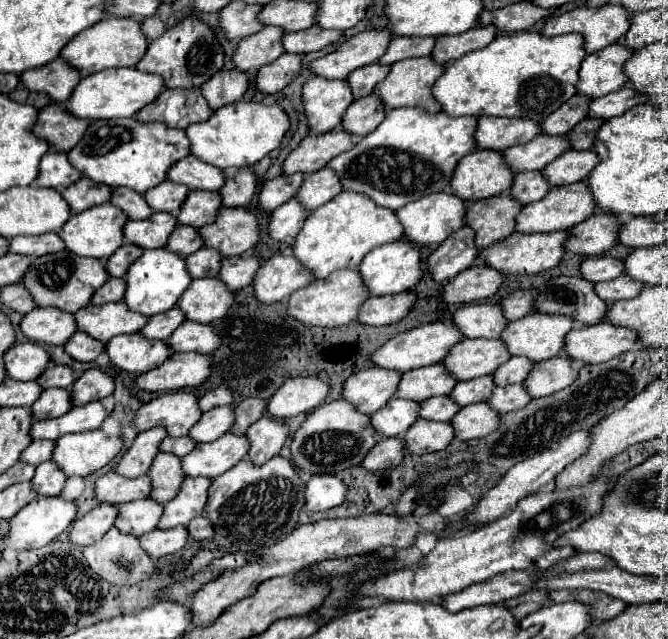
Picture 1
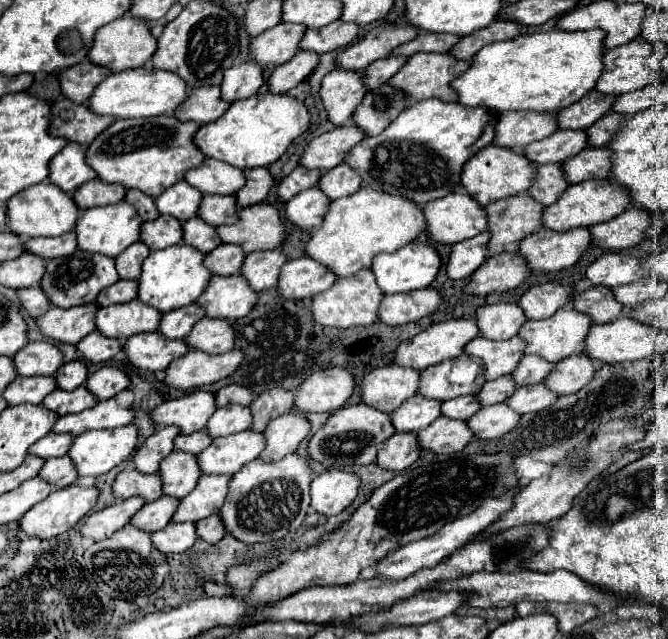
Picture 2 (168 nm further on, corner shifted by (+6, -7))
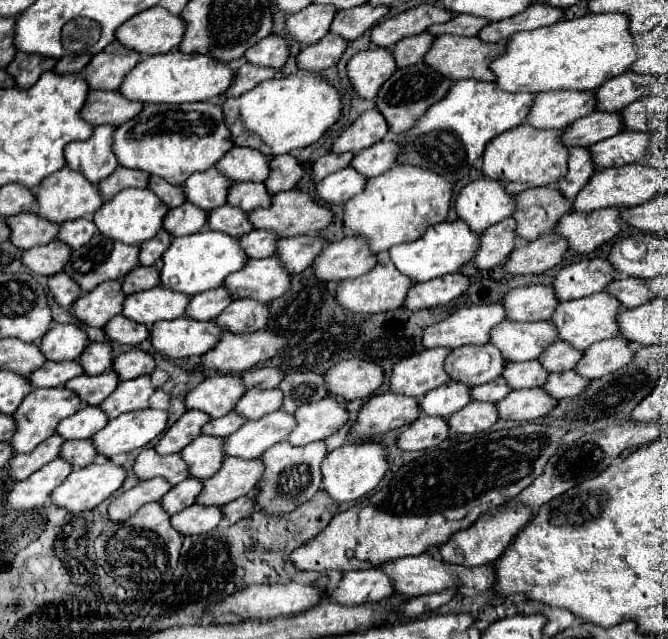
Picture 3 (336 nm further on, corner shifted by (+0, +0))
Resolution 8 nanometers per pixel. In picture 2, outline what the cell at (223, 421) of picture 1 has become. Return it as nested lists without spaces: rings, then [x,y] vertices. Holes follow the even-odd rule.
[[[226,405],[208,419],[206,431],[210,439],[216,439],[216,437],[246,431],[248,427],[250,427],[250,409],[240,405]]]

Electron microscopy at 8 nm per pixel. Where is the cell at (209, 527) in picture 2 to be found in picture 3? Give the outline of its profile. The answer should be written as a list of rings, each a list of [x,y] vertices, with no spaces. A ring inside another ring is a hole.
[[[240,496],[238,500],[234,500],[234,502],[230,502],[230,504],[224,506],[224,514],[226,514],[226,518],[234,524],[234,522],[250,516],[252,510],[254,510],[254,506],[256,506],[254,496],[252,496],[252,498],[250,498],[250,496]]]

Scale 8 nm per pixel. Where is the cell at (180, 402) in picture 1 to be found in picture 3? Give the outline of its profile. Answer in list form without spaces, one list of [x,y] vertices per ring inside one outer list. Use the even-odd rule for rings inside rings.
[[[218,374],[218,376],[206,378],[192,392],[188,392],[186,406],[202,410],[212,418],[220,418],[234,410],[236,402],[244,392],[246,388],[244,388],[242,376]]]

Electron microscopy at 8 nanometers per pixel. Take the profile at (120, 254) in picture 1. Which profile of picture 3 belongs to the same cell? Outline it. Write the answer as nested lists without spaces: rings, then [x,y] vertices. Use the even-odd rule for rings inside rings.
[[[160,230],[152,240],[144,242],[140,246],[140,264],[152,266],[152,264],[160,262],[160,256],[164,254],[164,248],[168,248],[170,242],[172,242],[172,236],[166,230]]]

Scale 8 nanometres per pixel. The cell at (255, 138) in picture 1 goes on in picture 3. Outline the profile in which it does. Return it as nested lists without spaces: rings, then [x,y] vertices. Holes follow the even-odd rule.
[[[298,72],[266,80],[238,98],[228,98],[222,110],[234,132],[236,146],[250,146],[266,156],[278,156],[320,140],[322,134],[340,120],[342,106],[340,90],[336,90],[322,74]],[[236,118],[240,118],[240,122]]]

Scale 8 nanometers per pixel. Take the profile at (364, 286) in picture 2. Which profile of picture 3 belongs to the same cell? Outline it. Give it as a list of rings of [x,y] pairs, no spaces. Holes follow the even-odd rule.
[[[380,258],[378,264],[364,276],[354,278],[354,280],[344,280],[338,286],[338,302],[350,310],[350,312],[366,312],[366,314],[376,314],[376,312],[388,312],[388,310],[396,310],[404,304],[408,288],[412,288],[412,280],[408,280],[408,276],[404,276],[402,272],[396,270],[396,266],[388,260],[388,258]]]

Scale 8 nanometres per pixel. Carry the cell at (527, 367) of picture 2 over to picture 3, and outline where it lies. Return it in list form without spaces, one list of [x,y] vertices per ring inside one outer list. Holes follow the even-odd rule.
[[[562,340],[562,342],[552,344],[538,360],[542,362],[542,366],[548,372],[562,372],[562,370],[576,368],[576,364],[580,362],[582,354],[584,352],[572,348],[572,344],[564,344],[564,340]]]

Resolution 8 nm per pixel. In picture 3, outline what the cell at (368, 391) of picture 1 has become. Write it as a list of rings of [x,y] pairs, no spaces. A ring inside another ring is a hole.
[[[426,348],[414,356],[404,358],[394,366],[390,378],[390,390],[406,396],[424,396],[436,386],[448,382],[448,372],[444,372],[444,360],[450,348]]]

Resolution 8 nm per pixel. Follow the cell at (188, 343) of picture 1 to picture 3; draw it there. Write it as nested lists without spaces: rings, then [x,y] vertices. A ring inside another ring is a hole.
[[[240,298],[240,300],[234,300],[216,318],[216,322],[234,334],[264,330],[268,324],[268,316],[270,316],[268,308],[270,308],[270,304],[264,304],[264,302],[258,302],[252,298]]]

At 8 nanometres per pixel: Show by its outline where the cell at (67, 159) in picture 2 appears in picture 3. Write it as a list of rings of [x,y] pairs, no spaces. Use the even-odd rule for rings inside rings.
[[[96,126],[90,140],[72,142],[66,146],[66,164],[82,172],[90,182],[98,184],[108,178],[120,164],[112,152],[112,136],[116,126]]]

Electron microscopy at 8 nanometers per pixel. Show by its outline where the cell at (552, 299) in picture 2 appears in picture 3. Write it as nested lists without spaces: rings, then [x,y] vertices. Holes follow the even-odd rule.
[[[592,258],[564,266],[552,286],[560,300],[572,300],[602,292],[614,278],[616,270],[608,260]]]

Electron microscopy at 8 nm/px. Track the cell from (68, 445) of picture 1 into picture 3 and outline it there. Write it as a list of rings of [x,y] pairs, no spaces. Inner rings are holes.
[[[136,410],[120,414],[112,418],[106,428],[96,432],[94,446],[98,454],[112,458],[120,452],[132,452],[136,448],[146,446],[154,438],[158,438],[168,426],[168,412],[166,410]]]

